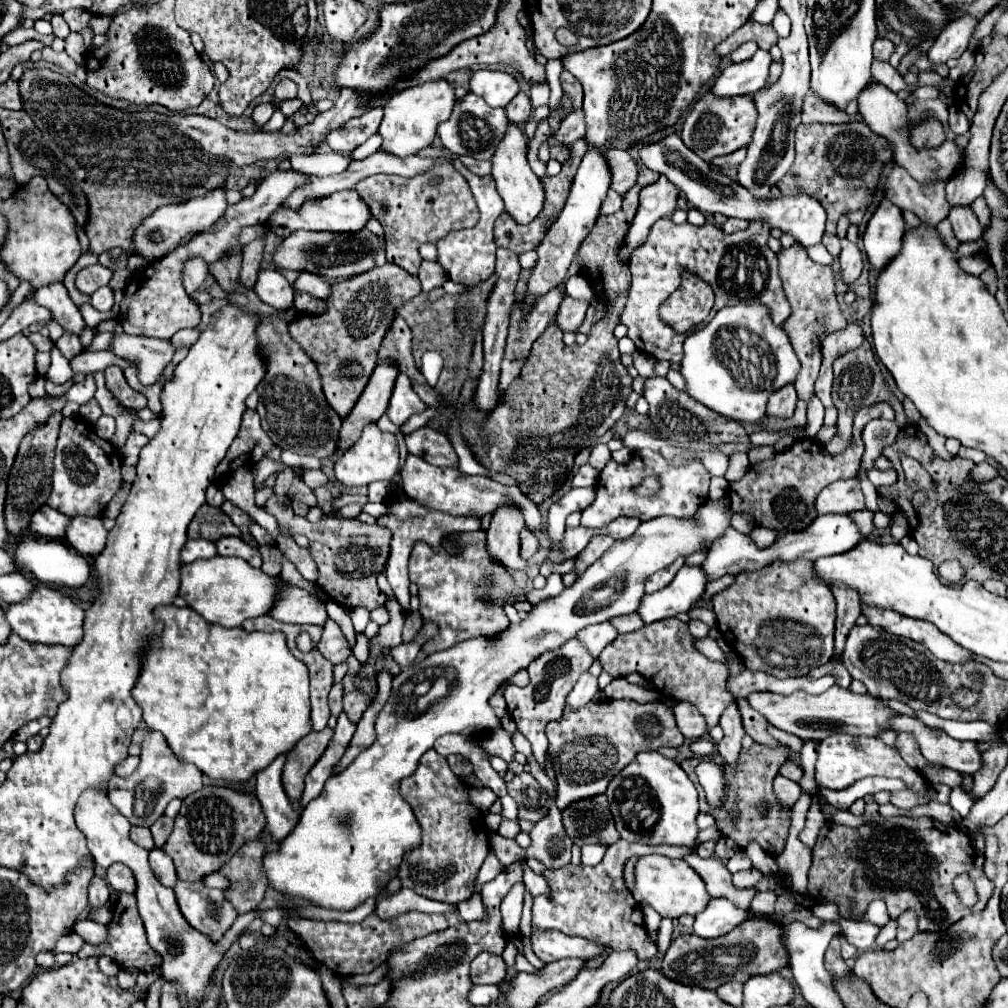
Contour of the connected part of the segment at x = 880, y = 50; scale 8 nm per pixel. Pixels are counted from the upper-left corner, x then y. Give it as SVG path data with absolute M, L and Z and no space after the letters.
M877 39L873 45L873 55L875 59L881 59L881 61L889 61L893 51L895 51L895 45L889 43L889 39Z

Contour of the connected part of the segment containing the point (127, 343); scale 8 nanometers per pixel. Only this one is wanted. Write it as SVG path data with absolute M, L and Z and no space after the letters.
M127 333L115 335L111 351L121 357L129 359L137 365L139 381L143 385L155 385L157 381L171 381L173 375L165 377L165 367L173 361L173 353L177 351L171 341L161 339L145 339L145 337L131 337Z

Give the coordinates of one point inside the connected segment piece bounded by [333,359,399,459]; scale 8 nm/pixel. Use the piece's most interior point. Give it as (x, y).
(375, 399)

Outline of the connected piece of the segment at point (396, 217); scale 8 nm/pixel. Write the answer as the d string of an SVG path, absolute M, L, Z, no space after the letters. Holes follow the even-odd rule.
M445 159L437 161L429 171L425 171L425 173L413 177L413 179L403 179L399 175L365 177L355 185L355 191L361 195L361 199L365 199L373 217L385 227L387 259L391 263L403 267L411 275L417 275L417 269L419 269L419 263L421 263L419 247L423 243L437 243L437 239L445 237L449 231L467 229L467 227L473 227L477 223L477 203L475 203L473 195L469 195L469 185L465 183L465 177L459 171L455 171L453 163L445 161ZM433 177L439 177L439 183L433 183Z

